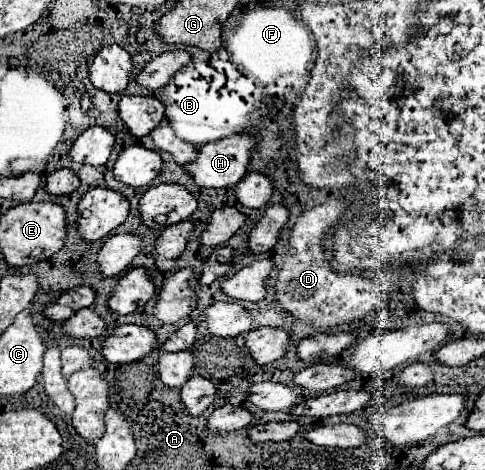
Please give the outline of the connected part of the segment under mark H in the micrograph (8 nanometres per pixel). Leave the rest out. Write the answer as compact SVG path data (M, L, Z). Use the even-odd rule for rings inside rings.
M235 135L235 137L215 141L215 143L207 143L199 147L197 159L191 163L185 163L183 169L193 177L197 187L233 187L247 173L249 153L253 145L255 145L255 139L251 135Z

